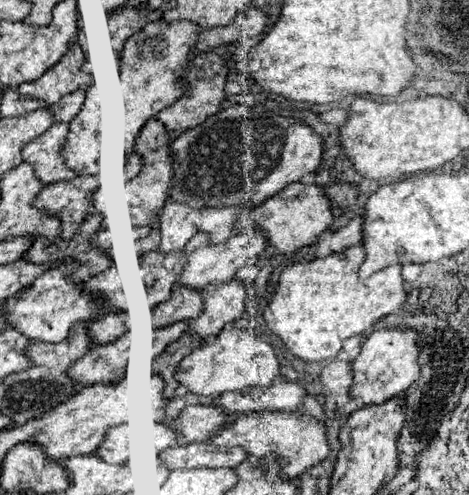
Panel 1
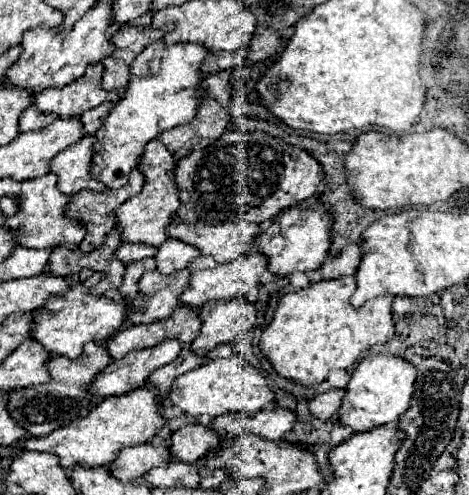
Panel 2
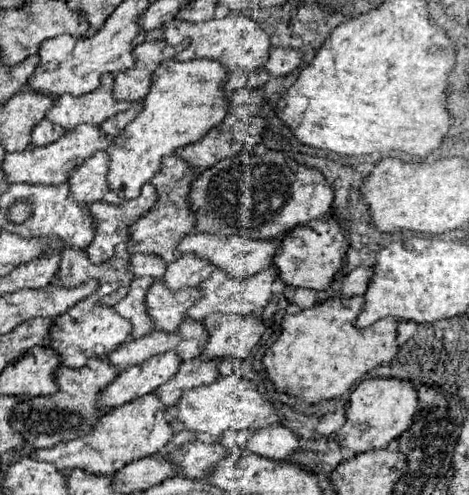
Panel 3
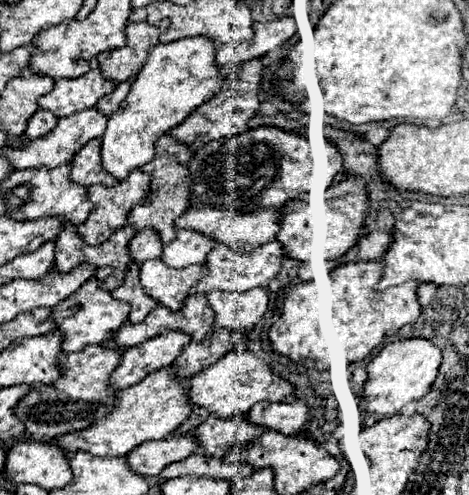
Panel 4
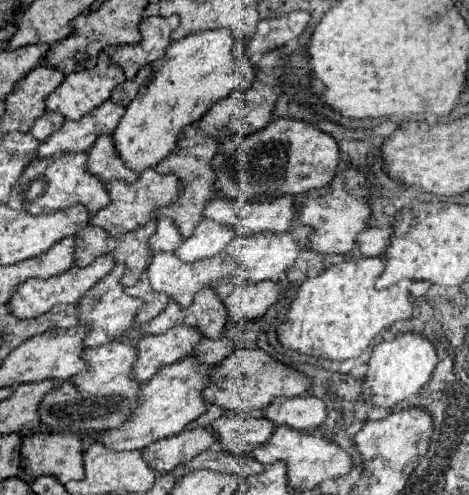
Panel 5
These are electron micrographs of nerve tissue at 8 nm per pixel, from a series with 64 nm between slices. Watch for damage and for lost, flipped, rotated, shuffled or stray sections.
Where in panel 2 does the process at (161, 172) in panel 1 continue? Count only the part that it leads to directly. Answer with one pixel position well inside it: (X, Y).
(142, 219)

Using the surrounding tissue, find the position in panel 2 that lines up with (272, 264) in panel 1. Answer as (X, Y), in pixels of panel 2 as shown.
(265, 293)

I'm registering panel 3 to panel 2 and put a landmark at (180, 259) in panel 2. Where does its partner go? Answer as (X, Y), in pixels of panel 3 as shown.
(181, 278)

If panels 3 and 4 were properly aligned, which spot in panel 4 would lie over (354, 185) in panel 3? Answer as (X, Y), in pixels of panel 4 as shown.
(356, 157)

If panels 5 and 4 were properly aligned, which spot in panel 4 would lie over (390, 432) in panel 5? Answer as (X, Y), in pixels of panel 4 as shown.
(396, 431)

